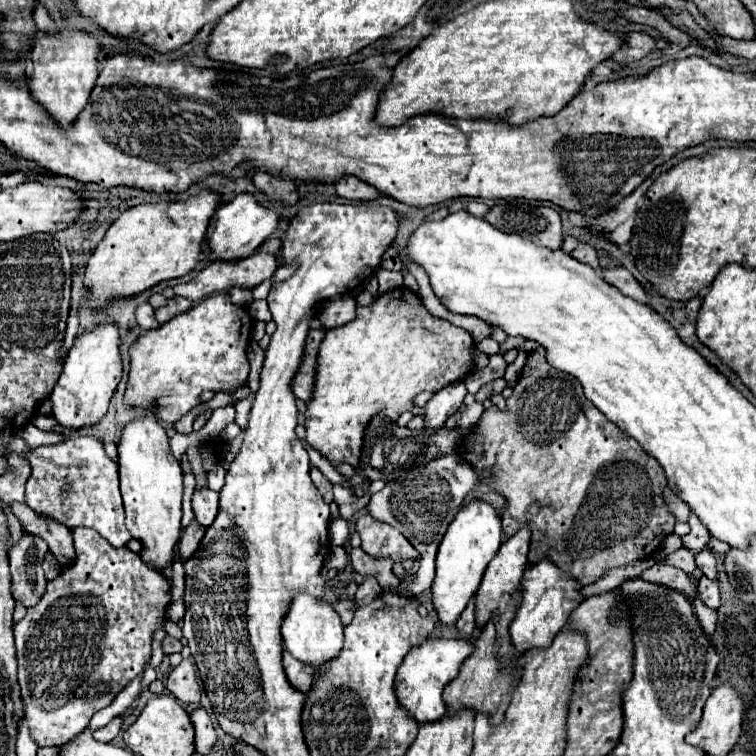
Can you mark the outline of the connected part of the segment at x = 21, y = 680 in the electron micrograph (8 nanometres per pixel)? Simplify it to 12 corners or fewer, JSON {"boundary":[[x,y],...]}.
{"boundary":[[72,530],[76,560],[14,624],[38,746],[150,660],[168,580]]}

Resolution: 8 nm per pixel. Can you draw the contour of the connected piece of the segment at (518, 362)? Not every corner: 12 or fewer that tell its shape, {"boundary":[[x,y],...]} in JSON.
{"boundary":[[518,352],[518,358],[508,366],[506,380],[514,388],[524,368],[528,352]]}

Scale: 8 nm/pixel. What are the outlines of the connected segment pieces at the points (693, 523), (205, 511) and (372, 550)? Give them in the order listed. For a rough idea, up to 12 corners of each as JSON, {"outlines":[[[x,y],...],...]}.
{"outlines":[[[690,516],[690,534],[684,546],[696,552],[704,550],[710,532],[696,516]],[[196,490],[192,510],[202,526],[212,524],[218,512],[218,492]],[[370,514],[356,520],[362,550],[394,562],[418,558],[390,524]]]}

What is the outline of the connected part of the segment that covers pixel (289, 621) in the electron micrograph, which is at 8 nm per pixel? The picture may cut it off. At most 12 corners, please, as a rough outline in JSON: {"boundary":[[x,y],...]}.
{"boundary":[[300,592],[282,640],[318,668],[342,650],[340,616],[324,598]]}

